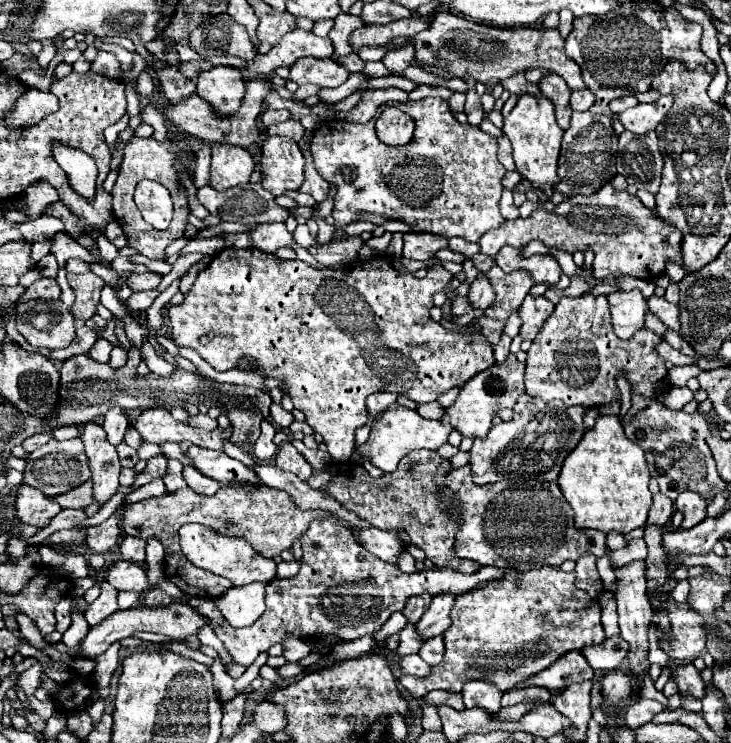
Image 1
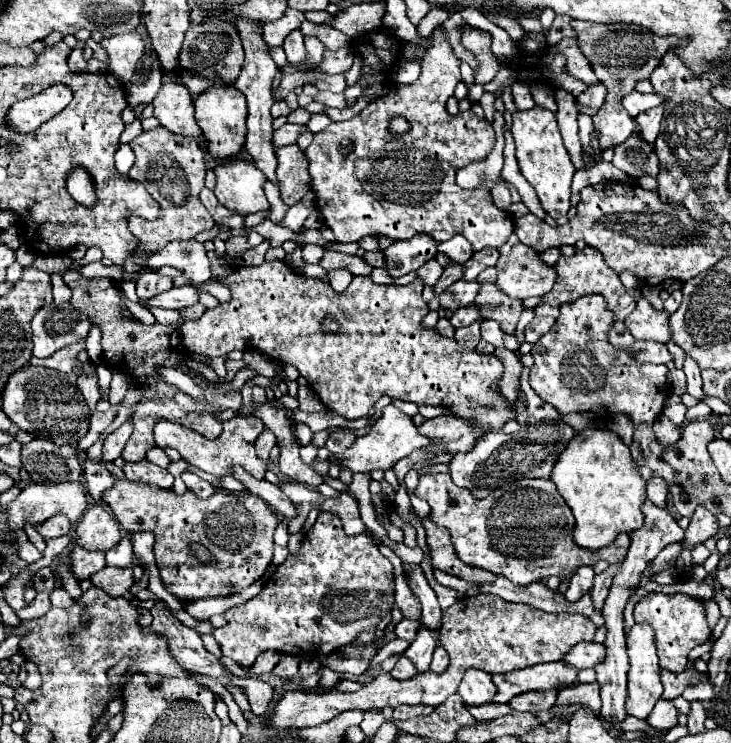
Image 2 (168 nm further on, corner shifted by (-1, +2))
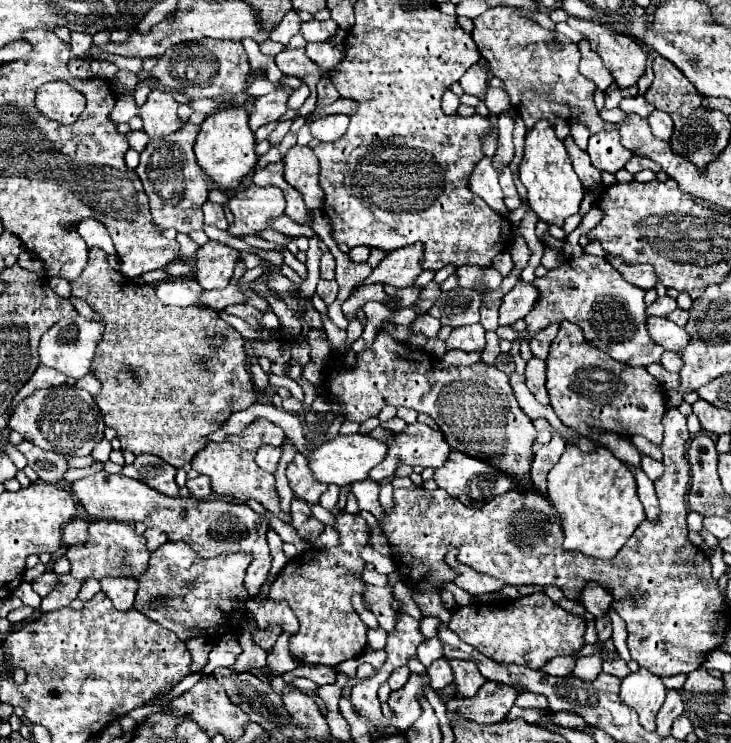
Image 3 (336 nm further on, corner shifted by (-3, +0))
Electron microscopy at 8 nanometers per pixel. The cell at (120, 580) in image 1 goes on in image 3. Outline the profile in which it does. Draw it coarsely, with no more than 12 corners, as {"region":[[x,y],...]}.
{"region":[[107,576],[101,590],[117,610],[129,610],[135,600],[137,580]]}

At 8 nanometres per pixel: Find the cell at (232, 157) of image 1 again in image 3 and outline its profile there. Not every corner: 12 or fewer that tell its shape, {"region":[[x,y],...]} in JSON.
{"region":[[251,184],[229,202],[229,234],[259,234],[285,210],[277,186]]}

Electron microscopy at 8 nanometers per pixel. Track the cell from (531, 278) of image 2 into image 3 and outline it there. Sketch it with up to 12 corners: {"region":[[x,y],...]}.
{"region":[[519,278],[503,296],[499,324],[525,318],[539,300],[533,282]]}

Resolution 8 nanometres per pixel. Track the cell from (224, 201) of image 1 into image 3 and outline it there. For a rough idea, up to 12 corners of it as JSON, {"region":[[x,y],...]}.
{"region":[[203,204],[205,224],[229,228],[221,204]]}

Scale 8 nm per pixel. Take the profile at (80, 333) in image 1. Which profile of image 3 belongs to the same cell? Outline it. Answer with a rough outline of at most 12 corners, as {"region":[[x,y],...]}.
{"region":[[39,366],[31,380],[17,392],[13,406],[35,388],[49,388],[67,382],[55,368]]}

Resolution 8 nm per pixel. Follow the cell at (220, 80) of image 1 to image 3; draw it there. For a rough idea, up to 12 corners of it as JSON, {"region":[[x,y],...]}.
{"region":[[245,108],[207,116],[195,140],[203,172],[221,190],[255,168]]}

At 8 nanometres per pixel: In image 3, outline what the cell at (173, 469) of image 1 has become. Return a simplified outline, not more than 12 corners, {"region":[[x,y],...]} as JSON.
{"region":[[139,454],[123,476],[179,496],[175,468],[159,456]]}

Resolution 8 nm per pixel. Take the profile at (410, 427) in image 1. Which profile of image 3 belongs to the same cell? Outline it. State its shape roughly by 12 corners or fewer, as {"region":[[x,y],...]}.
{"region":[[337,436],[313,450],[313,476],[347,486],[365,480],[387,444]]}

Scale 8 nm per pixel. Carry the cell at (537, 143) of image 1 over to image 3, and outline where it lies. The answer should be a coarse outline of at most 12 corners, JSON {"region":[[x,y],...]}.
{"region":[[549,120],[527,130],[519,174],[531,210],[563,226],[583,184]]}

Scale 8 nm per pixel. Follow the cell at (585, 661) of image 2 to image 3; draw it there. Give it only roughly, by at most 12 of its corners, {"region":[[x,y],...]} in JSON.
{"region":[[579,654],[557,656],[547,662],[543,672],[569,676]]}

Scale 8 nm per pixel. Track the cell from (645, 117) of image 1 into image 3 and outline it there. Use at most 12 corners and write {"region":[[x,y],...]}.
{"region":[[653,110],[647,118],[651,134],[669,140],[673,122],[667,112]]}

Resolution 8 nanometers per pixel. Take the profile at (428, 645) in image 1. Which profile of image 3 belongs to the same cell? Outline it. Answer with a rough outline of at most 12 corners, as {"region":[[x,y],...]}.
{"region":[[445,658],[427,668],[431,688],[439,692],[453,682],[451,666]]}

